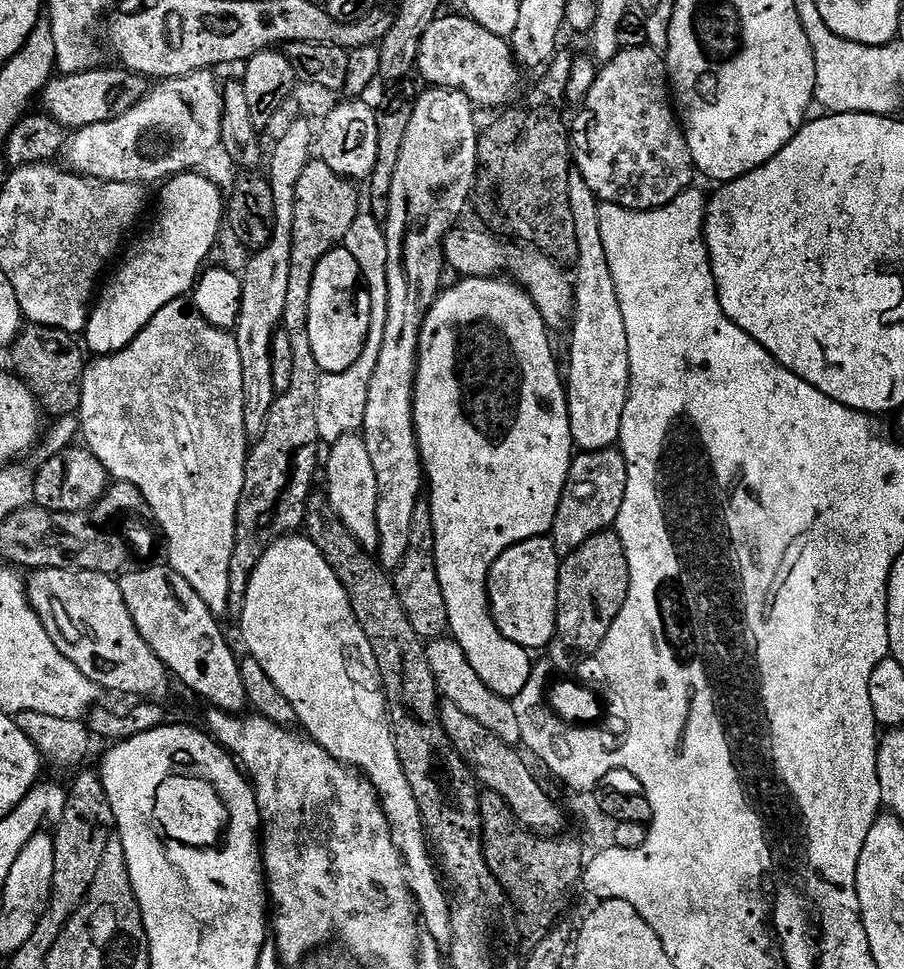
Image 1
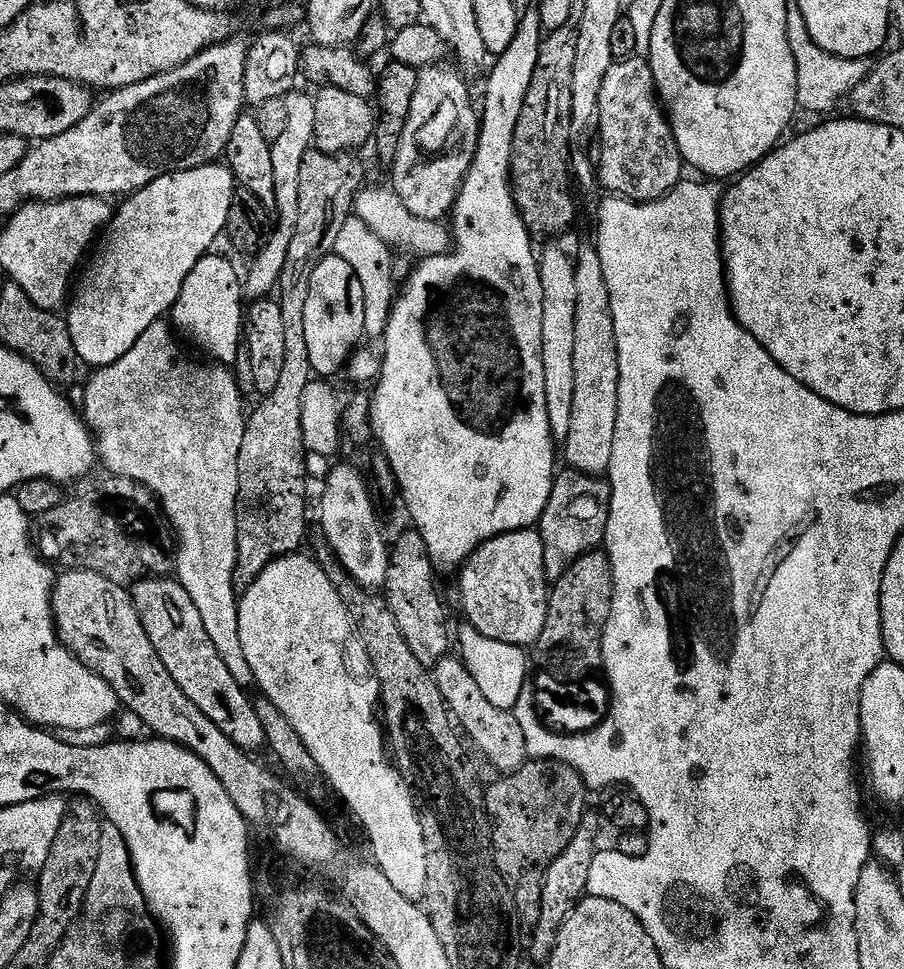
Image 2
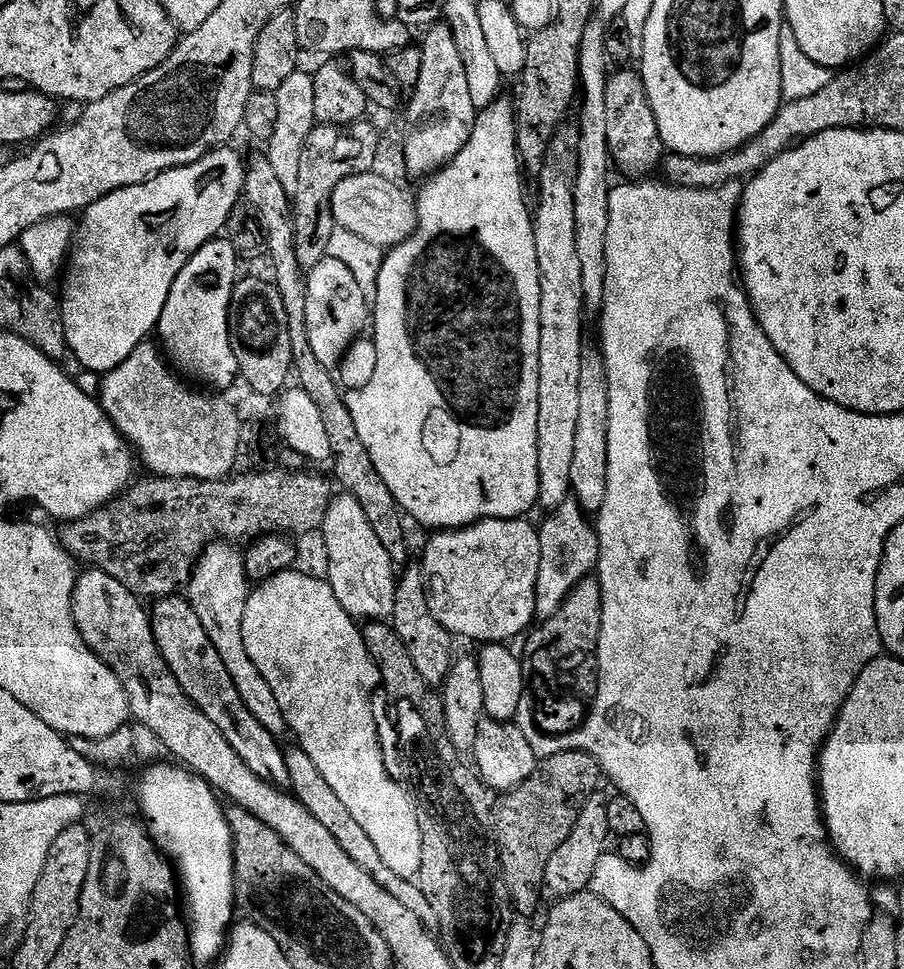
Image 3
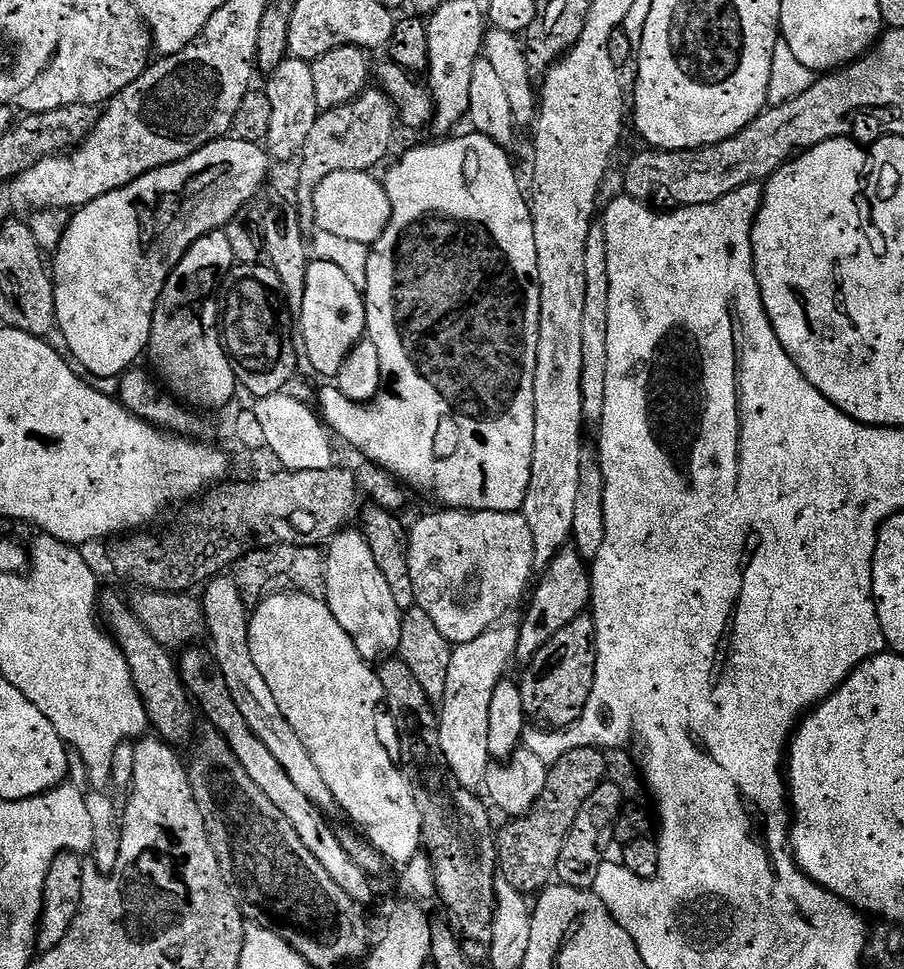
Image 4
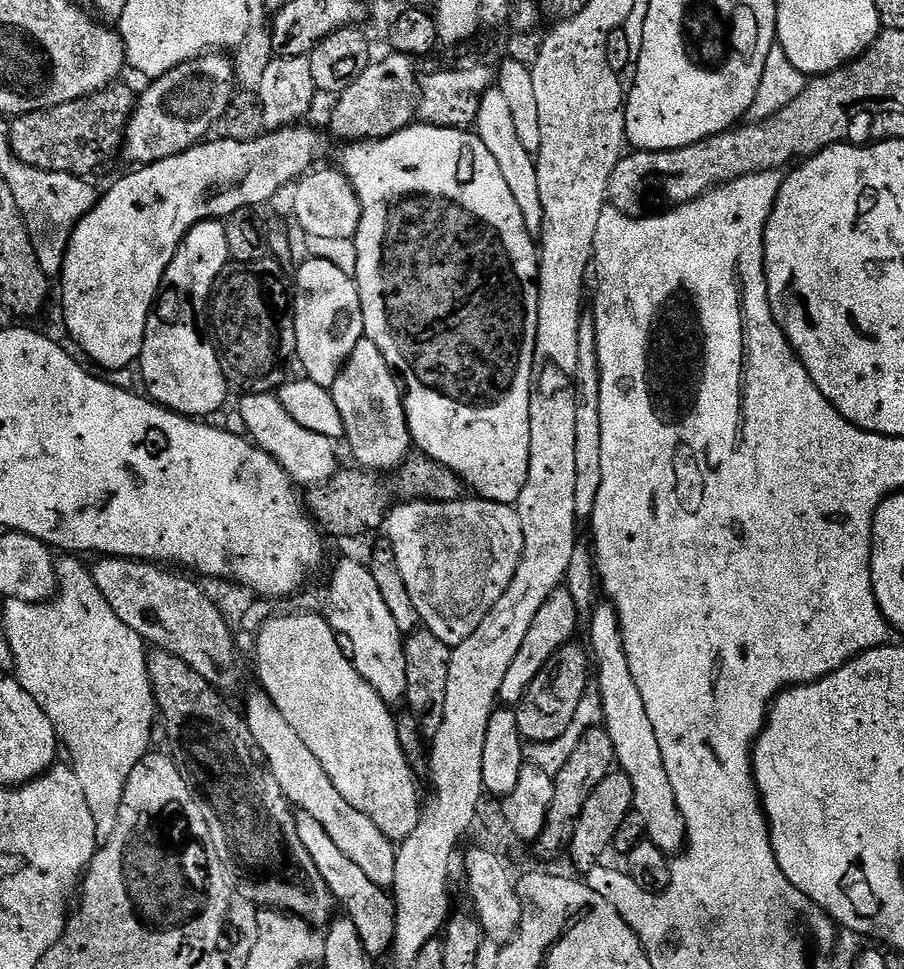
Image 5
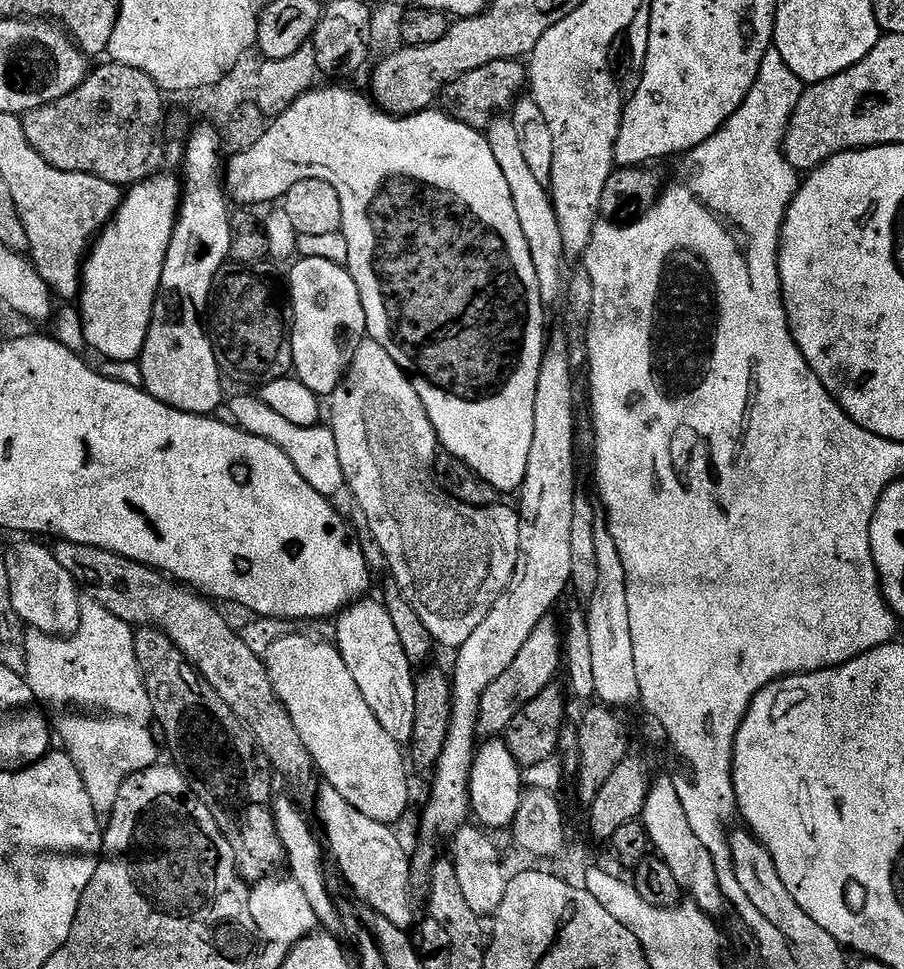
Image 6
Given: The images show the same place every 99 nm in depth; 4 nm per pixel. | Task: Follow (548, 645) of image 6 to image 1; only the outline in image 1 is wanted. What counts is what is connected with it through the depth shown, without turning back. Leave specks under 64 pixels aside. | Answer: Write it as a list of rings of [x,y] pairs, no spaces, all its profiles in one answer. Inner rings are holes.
[[[619,447],[573,455],[568,481],[562,490],[558,514],[550,533],[557,552],[567,554],[578,550],[582,542],[594,538],[594,534],[609,531],[615,525],[622,510],[622,498],[628,496],[626,460],[627,457],[620,453]]]

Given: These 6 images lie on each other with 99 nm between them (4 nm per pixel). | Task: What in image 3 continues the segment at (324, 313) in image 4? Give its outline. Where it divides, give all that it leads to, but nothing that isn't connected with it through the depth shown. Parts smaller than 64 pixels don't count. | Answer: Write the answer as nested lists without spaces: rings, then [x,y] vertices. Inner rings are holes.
[[[329,256],[307,273],[306,330],[310,334],[310,347],[322,366],[339,369],[346,350],[370,324],[370,302],[362,294],[354,274],[342,262]]]

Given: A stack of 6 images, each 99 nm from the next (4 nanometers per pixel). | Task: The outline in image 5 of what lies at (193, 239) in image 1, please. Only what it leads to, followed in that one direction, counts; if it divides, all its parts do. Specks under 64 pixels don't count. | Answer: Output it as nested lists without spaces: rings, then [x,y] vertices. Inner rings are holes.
[[[293,126],[291,128],[281,128],[269,131],[267,134],[258,137],[254,141],[234,141],[229,138],[216,140],[213,144],[201,142],[194,148],[187,148],[182,154],[171,156],[165,160],[159,160],[153,164],[145,164],[137,167],[136,172],[129,176],[124,176],[108,193],[101,195],[96,201],[96,208],[78,222],[78,226],[72,232],[72,237],[68,240],[68,249],[64,265],[58,277],[60,283],[60,304],[64,307],[64,324],[68,327],[68,332],[72,335],[72,340],[97,364],[100,368],[124,368],[139,359],[142,342],[145,340],[145,328],[149,314],[155,304],[156,296],[160,291],[161,280],[165,276],[166,267],[174,258],[178,246],[186,238],[186,234],[196,224],[201,224],[203,220],[220,220],[235,214],[243,208],[252,208],[256,204],[264,204],[267,200],[272,200],[288,183],[299,181],[313,167],[312,159],[316,156],[316,151],[320,148],[320,140],[311,132],[308,126]]]

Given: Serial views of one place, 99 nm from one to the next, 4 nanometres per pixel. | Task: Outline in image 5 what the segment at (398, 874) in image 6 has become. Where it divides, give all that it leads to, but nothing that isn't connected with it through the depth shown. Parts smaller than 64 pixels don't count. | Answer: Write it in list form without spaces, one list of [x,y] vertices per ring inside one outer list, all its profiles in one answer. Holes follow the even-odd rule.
[[[255,690],[244,700],[242,715],[248,725],[248,735],[257,753],[262,757],[272,777],[278,782],[282,794],[288,799],[293,809],[310,814],[310,818],[330,834],[330,838],[374,882],[374,886],[391,889],[394,882],[394,862],[397,845],[366,814],[354,810],[342,794],[338,794],[334,782],[330,782],[330,774],[322,770],[322,762],[314,758],[310,750],[306,750],[306,742],[294,734],[290,722],[282,718],[282,710],[274,706],[274,702],[263,690]]]

